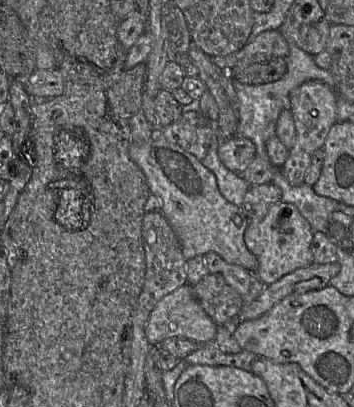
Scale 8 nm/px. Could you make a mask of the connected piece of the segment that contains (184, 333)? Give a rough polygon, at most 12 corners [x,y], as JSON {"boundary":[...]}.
{"boundary":[[185,284],[145,325],[151,346],[168,338],[214,340],[217,325]]}

